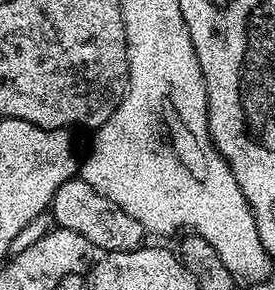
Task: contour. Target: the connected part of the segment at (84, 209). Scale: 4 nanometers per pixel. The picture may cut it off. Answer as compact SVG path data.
M80 177L71 178L59 186L51 204L52 213L57 222L54 224L60 230L79 233L79 237L87 237L87 241L91 241L91 245L99 249L135 251L146 242L145 227L139 225L139 221L135 221L131 213L123 213L123 209L115 205L115 201L103 197L103 193L95 193L95 189L91 189L91 185L87 185L87 181Z

